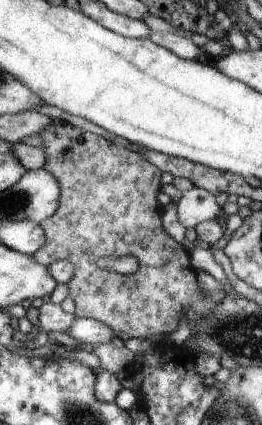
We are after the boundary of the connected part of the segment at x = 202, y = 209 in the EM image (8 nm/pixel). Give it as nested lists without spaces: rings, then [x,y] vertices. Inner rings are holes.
[[[193,186],[192,189],[183,191],[176,209],[179,222],[188,229],[203,221],[217,219],[222,207],[216,202],[214,194]]]

